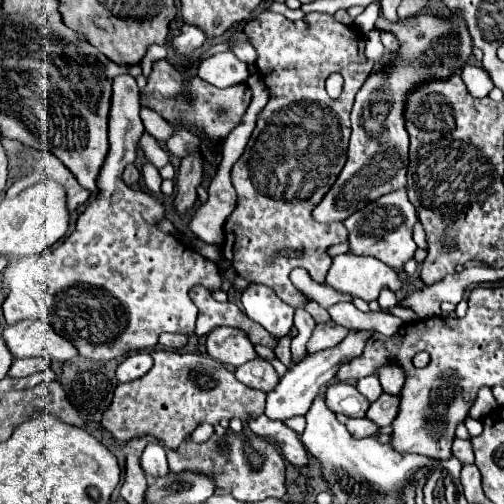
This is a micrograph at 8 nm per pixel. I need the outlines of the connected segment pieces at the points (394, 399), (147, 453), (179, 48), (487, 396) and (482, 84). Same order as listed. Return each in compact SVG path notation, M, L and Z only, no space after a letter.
M382 394L376 402L370 404L366 418L370 418L376 426L388 426L392 424L392 418L398 412L398 396L390 396L390 394Z
M148 444L146 446L146 450L142 452L142 458L140 458L140 464L142 464L142 470L144 470L146 476L160 478L160 476L166 476L168 474L166 452L158 444Z
M184 22L180 36L176 36L176 40L172 42L176 48L176 54L192 54L192 50L200 48L206 40L206 32L194 24Z
M480 388L478 392L478 398L474 400L472 408L470 408L470 416L472 418L484 418L486 414L490 414L490 410L494 410L498 404L492 396L492 390L490 388Z
M470 64L464 66L462 80L464 80L466 88L470 90L470 94L476 94L476 98L484 98L492 90L490 76L480 66L470 66Z

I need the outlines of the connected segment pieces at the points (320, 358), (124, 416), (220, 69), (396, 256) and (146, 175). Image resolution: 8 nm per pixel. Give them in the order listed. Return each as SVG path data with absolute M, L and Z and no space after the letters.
M352 330L338 346L328 348L328 350L322 350L322 352L318 352L318 354L312 354L310 358L306 358L306 362L300 362L300 364L296 364L292 370L288 370L288 374L286 374L286 376L278 382L278 386L268 394L264 414L266 414L268 418L272 418L272 420L274 420L274 418L276 418L276 420L288 420L288 418L292 418L292 416L304 416L304 414L310 410L310 406L312 406L314 398L318 396L320 388L322 388L324 384L328 384L328 382L334 378L338 366L340 366L342 362L348 362L350 358L356 358L358 354L362 354L362 350L364 350L364 340L366 340L370 334L372 334L370 330Z
M152 350L150 356L154 358L152 370L138 380L132 380L128 384L118 384L114 390L112 404L102 416L102 426L108 432L112 432L120 442L126 442L136 434L154 434L160 440L164 440L168 448L178 448L204 422L214 426L224 418L228 420L240 418L242 424L248 426L252 418L258 418L262 414L262 392L238 382L234 374L214 358L204 354L188 354L174 350Z
M222 52L222 54L214 54L210 58L198 60L196 74L202 80L222 88L222 86L232 86L232 84L238 84L238 82L246 82L248 66L246 66L246 62L234 58L232 52Z
M406 188L390 192L370 202L362 210L354 212L350 218L346 218L344 224L348 228L350 252L358 256L374 256L382 260L386 266L390 266L394 272L402 274L404 264L414 258L414 252L418 248L412 240L412 230L416 222L418 222L418 214L416 214L416 208L408 200Z
M146 162L146 164L144 164L144 168L142 168L142 178L144 178L146 188L148 188L150 192L160 192L162 178L160 178L160 172L158 172L158 168L156 168L156 166L152 166L150 162Z

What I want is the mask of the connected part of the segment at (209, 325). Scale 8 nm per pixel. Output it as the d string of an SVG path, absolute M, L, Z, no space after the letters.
M196 286L190 290L192 302L198 306L198 322L196 322L196 336L206 336L220 326L232 326L248 334L252 344L262 344L268 348L276 348L280 338L274 338L266 332L260 324L250 320L234 302L216 302L204 286Z

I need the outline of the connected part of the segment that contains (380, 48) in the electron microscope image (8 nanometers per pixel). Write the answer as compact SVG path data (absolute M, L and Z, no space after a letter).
M372 28L372 30L364 36L364 40L366 40L366 56L376 62L376 60L384 54L384 44L382 44L382 40L380 40L380 30L378 30L378 28Z

